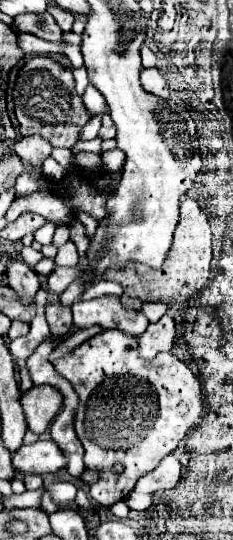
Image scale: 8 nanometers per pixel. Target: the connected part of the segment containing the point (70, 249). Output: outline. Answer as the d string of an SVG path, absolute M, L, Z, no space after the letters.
M67 241L65 245L59 247L59 253L55 257L55 263L57 265L63 265L63 267L75 267L79 261L79 255L77 255L77 247L73 241Z

